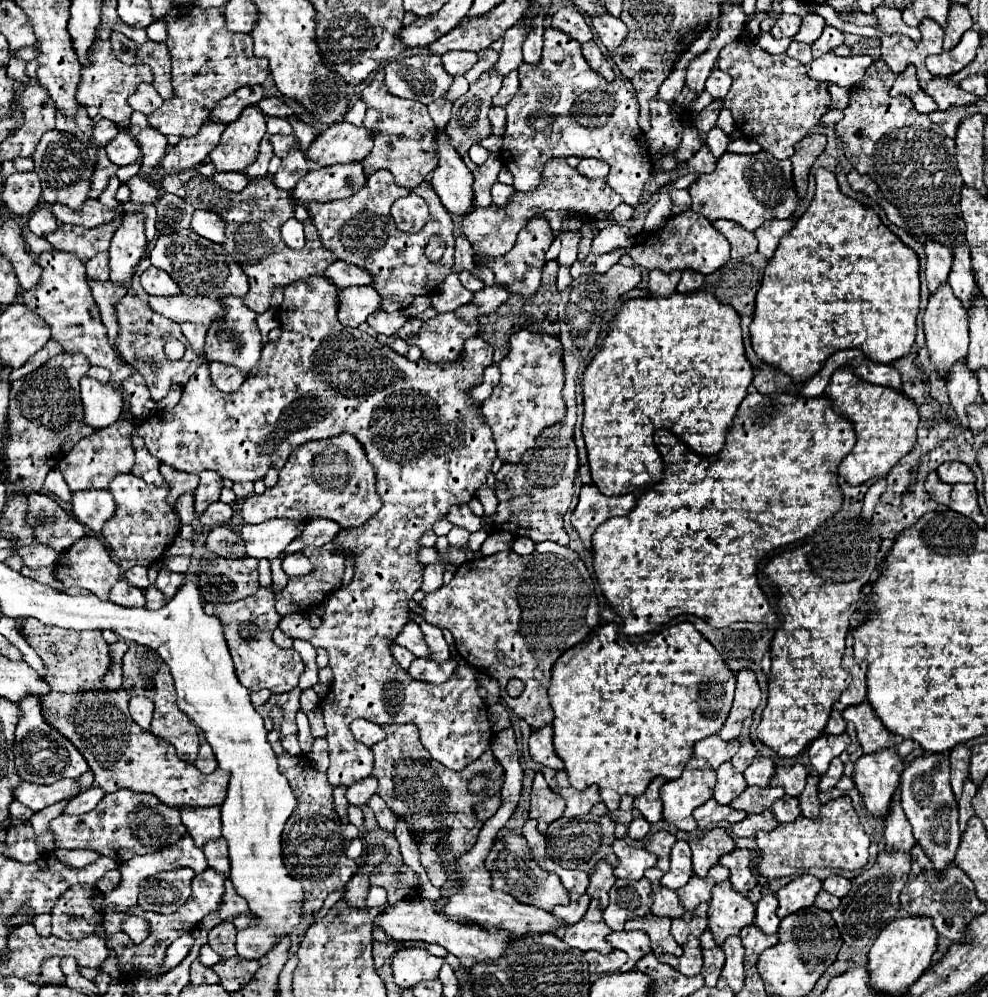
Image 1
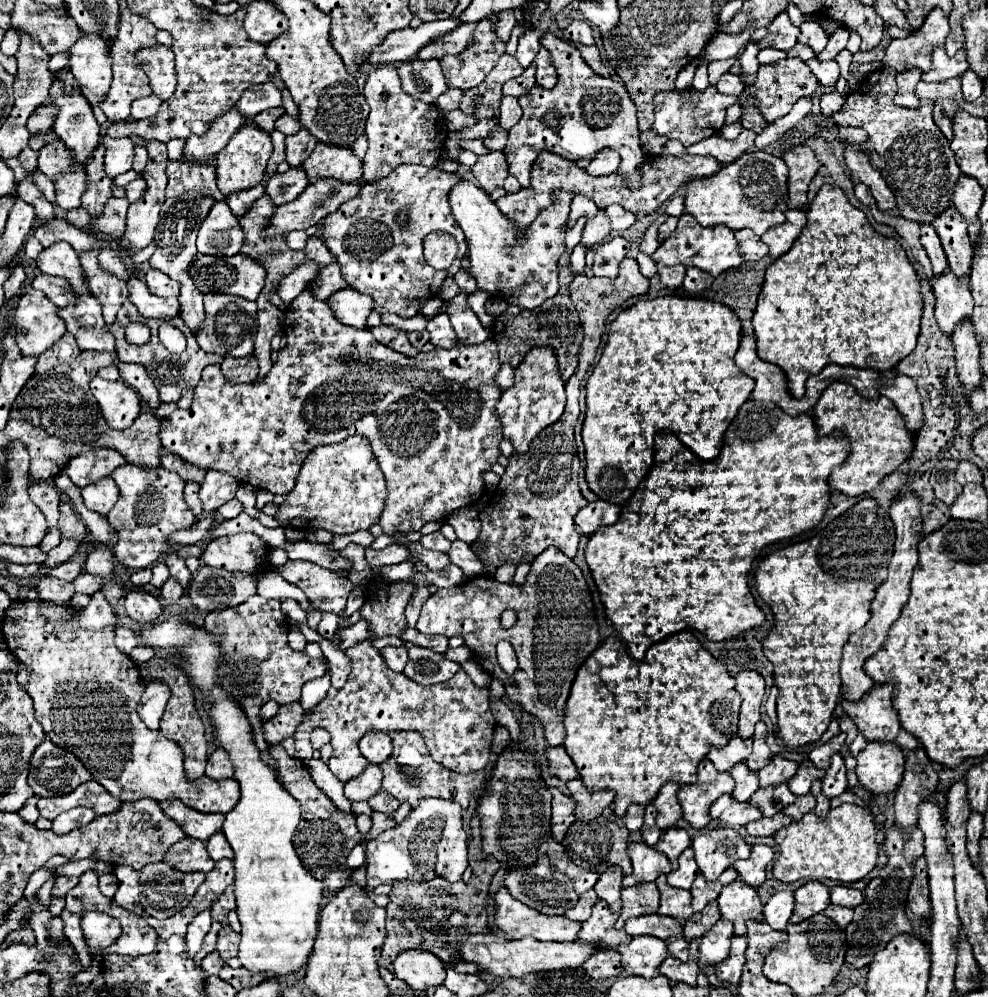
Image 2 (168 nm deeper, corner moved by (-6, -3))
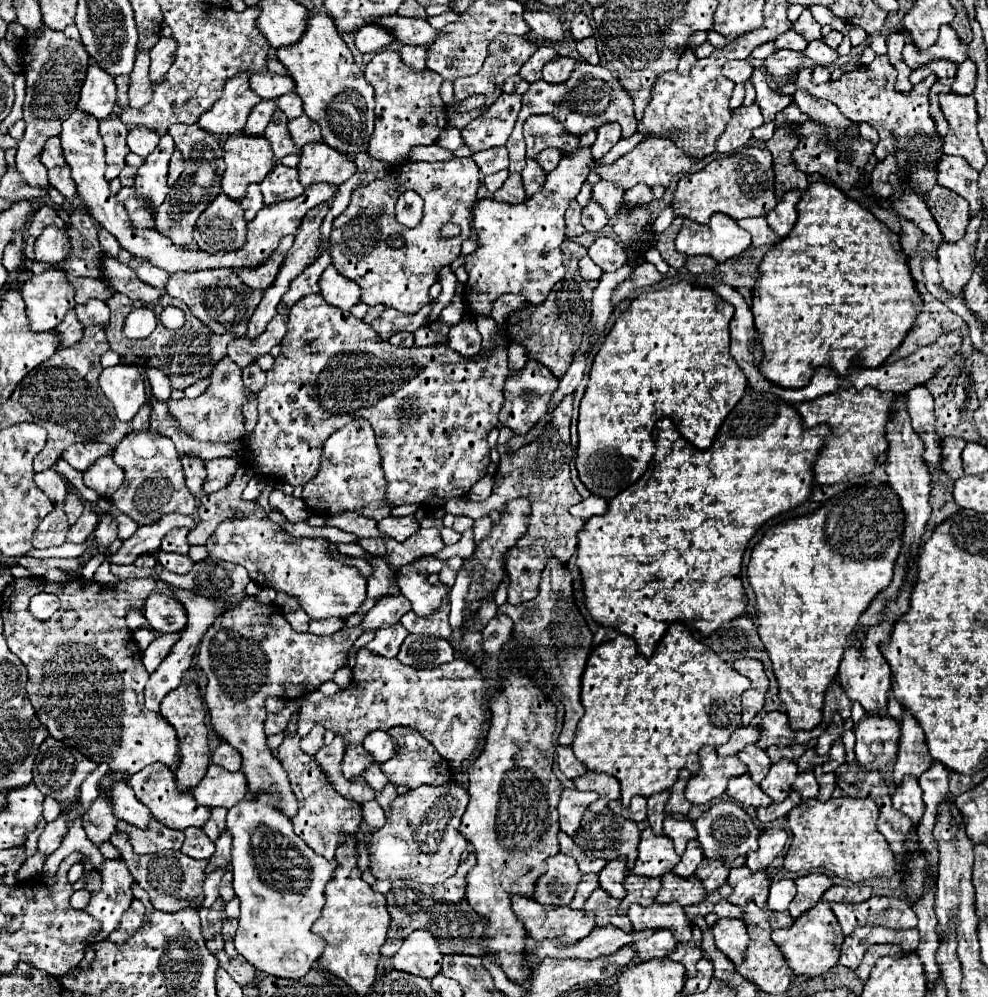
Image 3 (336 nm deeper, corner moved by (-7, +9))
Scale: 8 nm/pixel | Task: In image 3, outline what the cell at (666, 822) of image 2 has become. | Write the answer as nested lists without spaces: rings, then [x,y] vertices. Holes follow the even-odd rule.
[[[681,770],[681,772],[679,772],[679,778],[677,778],[677,782],[673,784],[673,788],[669,790],[671,796],[669,796],[667,804],[665,804],[665,812],[667,812],[667,814],[685,814],[685,816],[687,816],[687,812],[689,812],[689,808],[691,808],[691,802],[683,796],[683,790],[685,790],[685,784],[687,784],[689,776],[691,776],[689,770]]]

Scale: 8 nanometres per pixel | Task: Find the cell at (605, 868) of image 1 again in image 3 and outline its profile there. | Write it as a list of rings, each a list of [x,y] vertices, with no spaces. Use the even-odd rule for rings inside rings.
[[[619,856],[615,860],[609,860],[607,866],[599,874],[599,884],[605,892],[609,892],[613,898],[625,898],[625,888],[623,888],[623,878],[625,878],[625,856]]]

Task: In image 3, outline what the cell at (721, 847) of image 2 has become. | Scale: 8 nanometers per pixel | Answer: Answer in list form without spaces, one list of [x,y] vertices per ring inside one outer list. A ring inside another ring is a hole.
[[[723,802],[723,804],[715,804],[711,806],[707,812],[703,812],[695,822],[695,830],[699,832],[697,840],[703,846],[703,852],[709,860],[721,860],[725,864],[729,864],[731,860],[735,860],[737,856],[745,856],[747,852],[757,848],[757,838],[759,838],[759,830],[753,824],[753,820],[749,818],[749,814],[733,802]]]

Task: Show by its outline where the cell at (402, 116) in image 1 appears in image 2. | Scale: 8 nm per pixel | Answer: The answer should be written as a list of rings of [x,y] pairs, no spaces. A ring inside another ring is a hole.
[[[382,64],[370,72],[364,84],[364,96],[370,104],[370,116],[366,122],[368,152],[364,158],[364,182],[382,180],[400,164],[434,168],[442,154],[444,140],[448,138],[448,126],[442,112],[434,104],[424,104],[408,96],[400,86],[400,76],[394,64]]]

